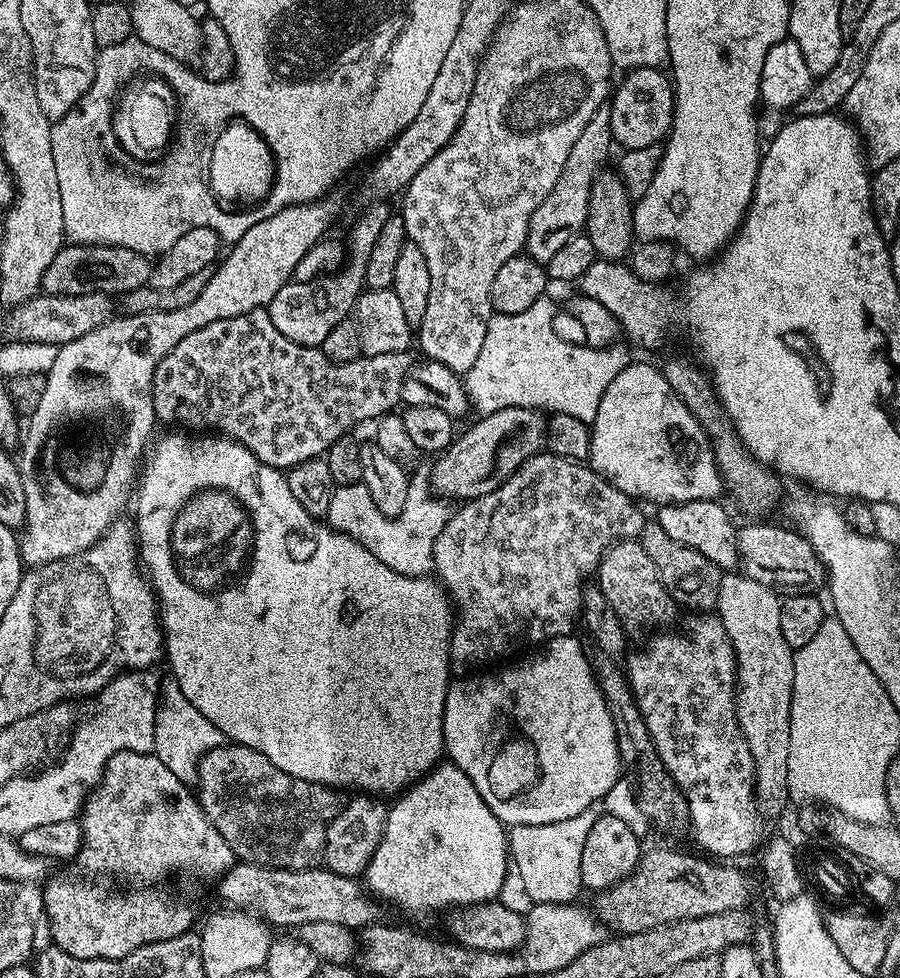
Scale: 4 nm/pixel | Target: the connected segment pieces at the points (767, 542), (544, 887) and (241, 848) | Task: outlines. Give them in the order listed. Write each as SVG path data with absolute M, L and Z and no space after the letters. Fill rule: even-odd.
M748 522L736 534L743 575L754 582L762 582L773 589L820 590L826 584L826 565L818 558L814 546L791 527L779 528L772 522Z
M589 810L582 814L574 814L574 818L565 818L563 822L546 822L538 826L513 824L507 829L508 850L511 863L522 874L533 904L571 904L582 892L582 846L586 846L586 834L590 834L590 826L594 826L597 813Z
M225 742L196 765L194 795L214 830L226 838L237 861L245 864L302 870L323 861L326 824L310 806L311 789L308 781L278 770L266 754L241 744Z

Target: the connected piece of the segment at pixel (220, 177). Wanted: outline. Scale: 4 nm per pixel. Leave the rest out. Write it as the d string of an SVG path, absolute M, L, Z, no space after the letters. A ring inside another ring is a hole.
M247 121L230 122L211 148L210 182L212 192L224 202L259 203L265 201L275 184L276 164L269 144Z

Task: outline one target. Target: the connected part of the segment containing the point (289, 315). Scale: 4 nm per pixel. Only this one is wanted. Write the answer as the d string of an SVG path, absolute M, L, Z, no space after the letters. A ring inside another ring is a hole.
M377 202L367 209L368 213L349 230L346 235L347 260L343 268L333 272L331 276L323 276L310 282L289 282L274 294L268 303L270 322L290 338L290 342L298 342L307 348L320 348L326 342L326 334L338 326L338 322L349 319L353 315L356 300L365 291L366 265L370 263L370 254L374 250L374 241L382 226L394 214L393 209L384 202Z

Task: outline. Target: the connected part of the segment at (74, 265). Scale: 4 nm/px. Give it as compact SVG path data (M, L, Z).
M65 243L54 254L46 274L42 274L40 287L46 296L77 296L78 294L98 294L118 298L124 292L145 287L152 277L153 261L140 252L126 246L113 244L73 244Z

